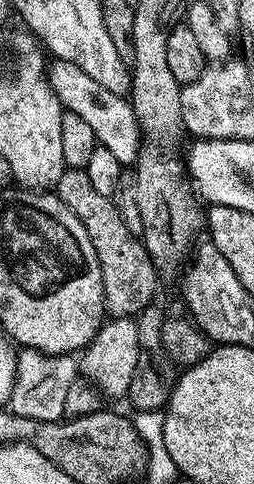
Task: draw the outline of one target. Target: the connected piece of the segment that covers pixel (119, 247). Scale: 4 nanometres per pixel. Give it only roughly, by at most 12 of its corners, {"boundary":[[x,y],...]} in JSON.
{"boundary":[[66,168],[57,198],[87,227],[106,310],[143,312],[159,274],[116,200]]}

